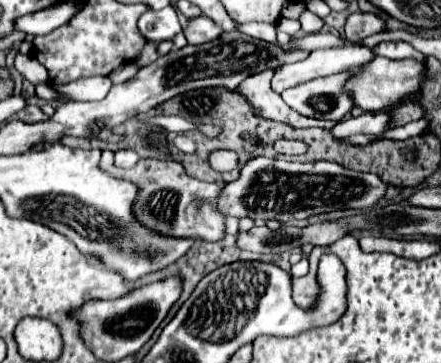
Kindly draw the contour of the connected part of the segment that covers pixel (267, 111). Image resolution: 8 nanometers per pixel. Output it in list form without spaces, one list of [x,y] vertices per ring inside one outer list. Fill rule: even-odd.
[[[266,69],[260,71],[256,75],[246,77],[240,85],[238,91],[250,101],[254,103],[258,115],[272,119],[272,121],[282,121],[288,123],[292,127],[322,127],[322,129],[332,129],[338,121],[326,121],[326,119],[312,119],[312,117],[304,117],[298,111],[286,107],[286,103],[282,101],[282,97],[278,93],[272,91],[270,87],[270,79],[274,69]]]

